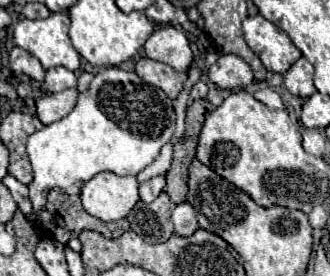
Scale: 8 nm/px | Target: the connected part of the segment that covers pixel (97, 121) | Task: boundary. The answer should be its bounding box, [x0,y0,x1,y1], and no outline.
[26,67,174,226]

